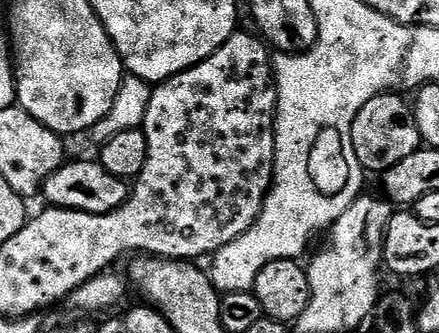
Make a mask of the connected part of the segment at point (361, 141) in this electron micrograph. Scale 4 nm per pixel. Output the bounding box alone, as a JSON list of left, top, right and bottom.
[352,93,422,173]

